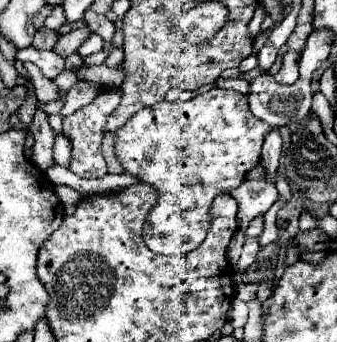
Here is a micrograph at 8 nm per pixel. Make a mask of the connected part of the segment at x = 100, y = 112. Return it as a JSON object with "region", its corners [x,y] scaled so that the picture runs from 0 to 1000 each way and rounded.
{"region":[[[312,257],[300,263],[300,287],[282,287],[270,304],[234,316],[223,333],[193,339],[187,345],[187,392],[211,409],[217,444],[211,444],[211,480],[205,491],[240,515],[240,520],[306,520],[318,509],[318,485],[312,485],[312,462],[294,444],[300,439],[300,409],[306,409],[306,368],[318,357],[318,339],[347,316],[359,287],[359,263],[347,257]]]}

